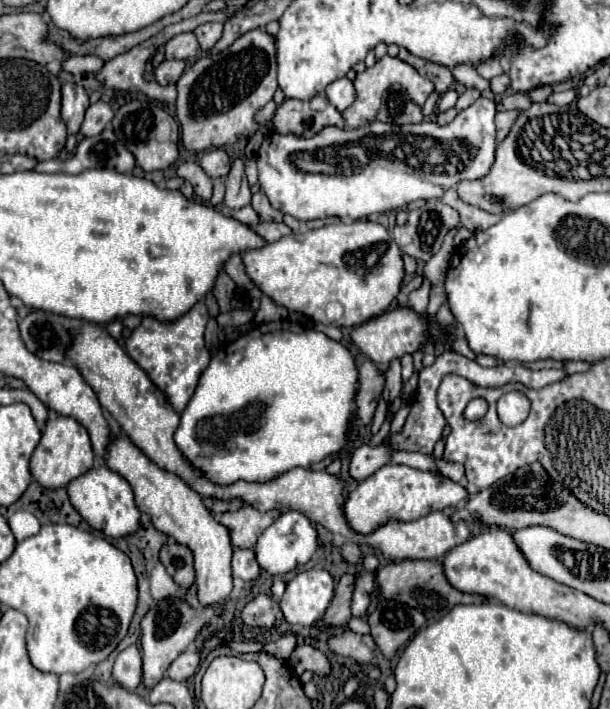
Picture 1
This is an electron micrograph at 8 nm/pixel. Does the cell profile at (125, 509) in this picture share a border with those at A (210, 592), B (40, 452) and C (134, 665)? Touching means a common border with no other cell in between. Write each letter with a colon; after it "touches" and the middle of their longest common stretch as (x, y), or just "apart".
A: touches (129, 484)
B: touches (79, 475)
C: apart

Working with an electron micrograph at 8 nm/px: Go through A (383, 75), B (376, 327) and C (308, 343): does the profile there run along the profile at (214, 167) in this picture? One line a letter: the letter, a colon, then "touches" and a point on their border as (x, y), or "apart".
A: apart
B: apart
C: apart

